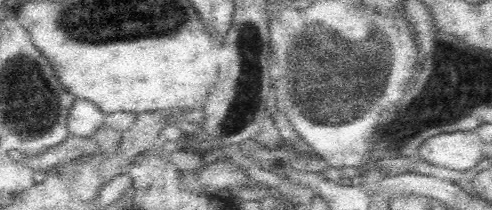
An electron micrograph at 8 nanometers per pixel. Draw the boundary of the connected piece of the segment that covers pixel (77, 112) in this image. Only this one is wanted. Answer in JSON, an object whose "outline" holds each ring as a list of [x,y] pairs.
{"outline":[[[75,100],[69,118],[67,118],[67,128],[69,136],[79,136],[79,138],[91,138],[103,124],[105,124],[105,112],[99,110],[95,104],[87,100]]]}

